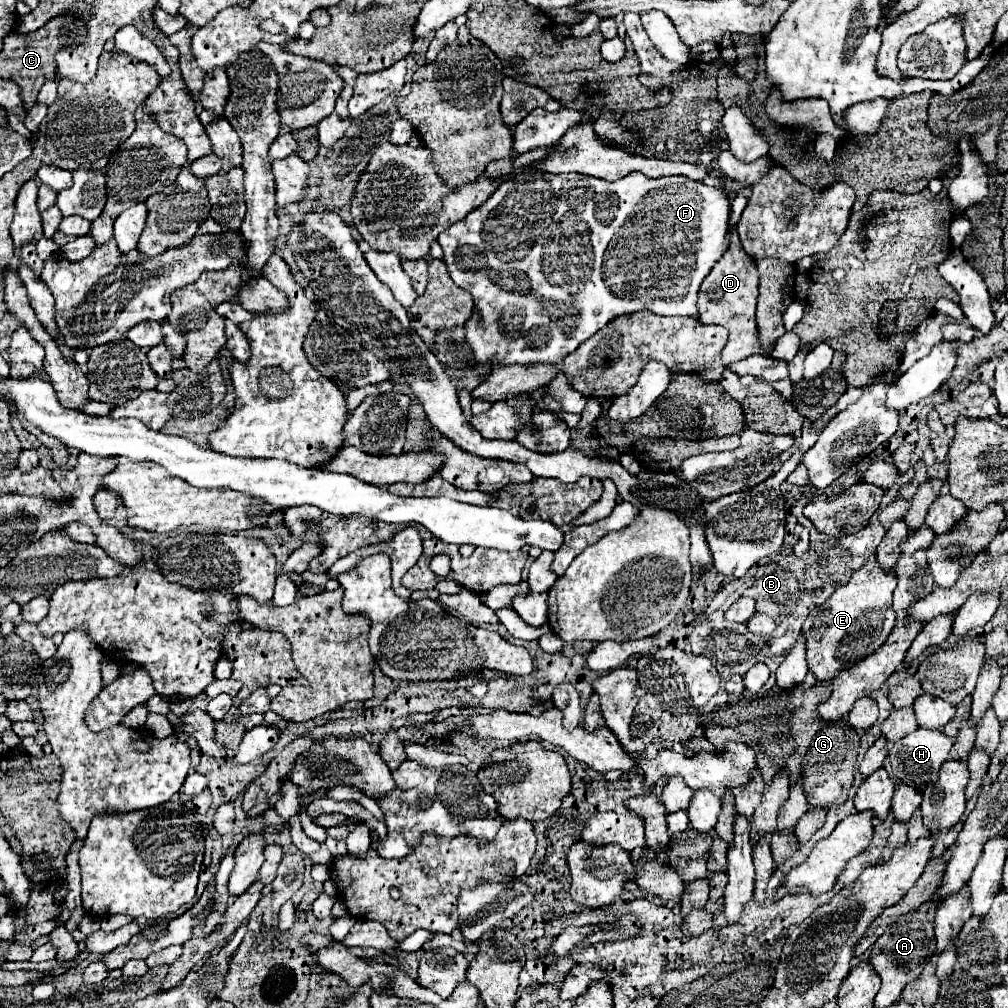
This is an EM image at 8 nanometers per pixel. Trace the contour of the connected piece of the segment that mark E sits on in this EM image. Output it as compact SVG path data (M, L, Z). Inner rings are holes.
M868 560L846 584L838 586L822 606L808 614L802 628L806 638L806 662L808 672L814 674L818 682L832 680L840 668L852 668L884 644L896 624L896 614L890 608L894 588L896 576L878 568L876 560Z

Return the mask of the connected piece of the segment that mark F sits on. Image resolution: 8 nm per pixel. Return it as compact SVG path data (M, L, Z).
M538 168L524 170L516 174L510 180L504 180L496 192L478 208L474 208L466 218L458 220L450 228L446 228L438 242L444 250L444 262L448 266L450 278L472 294L474 308L470 320L464 324L466 332L466 344L474 352L474 362L478 366L486 366L488 372L480 376L480 380L486 380L494 366L512 366L512 364L560 364L568 354L572 354L580 342L588 340L594 332L604 328L610 320L638 312L638 310L650 310L660 316L692 316L696 318L696 294L704 280L704 276L710 272L710 268L724 256L728 250L728 220L730 220L730 198L722 188L706 186L702 182L694 182L684 176L668 176L668 178L646 178L640 172L630 172L628 176L606 182L582 174L550 174L540 172Z

